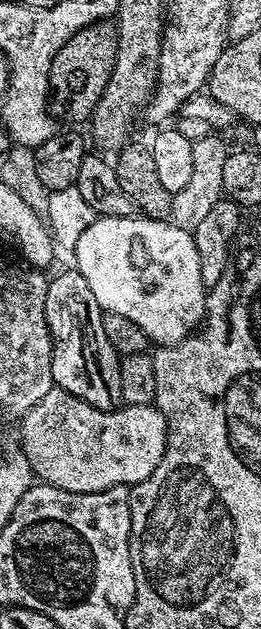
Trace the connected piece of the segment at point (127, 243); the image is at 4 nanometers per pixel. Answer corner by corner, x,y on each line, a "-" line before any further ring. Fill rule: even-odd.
102,217
79,235
75,250
75,268
87,279
91,292
105,313
127,315
131,323
143,327
150,342
158,346
178,345
204,322
207,288
203,281
199,251
196,250
194,234
168,220
155,221
152,217

